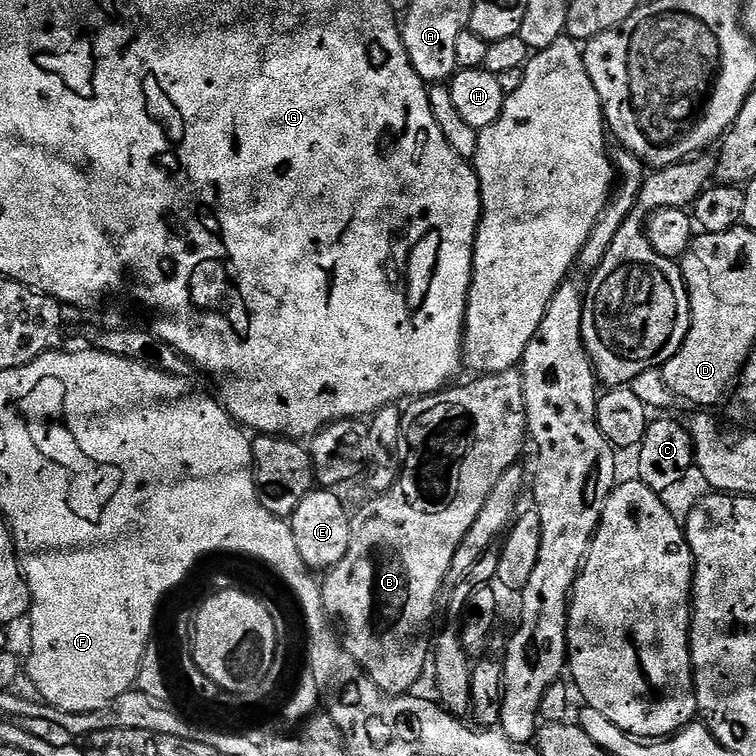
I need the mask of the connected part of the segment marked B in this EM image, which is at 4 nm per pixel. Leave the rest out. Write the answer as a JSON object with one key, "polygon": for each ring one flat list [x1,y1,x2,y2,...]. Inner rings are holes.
{"polygon":[[519,371,489,372,479,378,472,379,476,380,470,381,465,388,452,386,447,390,441,390,431,396,423,397,417,403,420,404,416,408,418,419,425,420,428,424,434,423,436,416,438,419,444,420,444,436,448,440,420,441,409,439,407,441,406,448,410,454,405,455,404,467,400,470,396,485,392,487,390,492,377,495,373,504,364,504,357,512,354,512,351,517,350,546,346,550,346,558,342,558,342,562,338,562,333,568,329,568,322,580,320,593,324,599,325,613,333,621,340,620,342,627,348,628,348,637,343,637,342,640,344,651,350,653,364,667,364,673,389,696,402,696,411,693,415,689,412,687,419,682,420,675,424,672,424,663,427,660,429,663,430,660,429,649,428,652,424,649,424,644,420,641,420,635,427,630,428,623,431,622,432,615,436,612,436,599,439,598,440,591,444,588,444,579,449,579,452,563,454,562,454,554,458,550,462,538,466,538,466,530,470,530,471,524,474,523,474,518,478,518,478,514,482,511,482,505,486,503,486,498,490,498,490,490,494,490,495,484,498,483,498,478,502,478,502,474,506,474,506,470,517,467,519,460,516,459,519,458,520,451,524,448,524,440,526,444,528,415,526,414,526,402,524,401,524,378],[415,459,421,460,420,472,424,476,420,476,418,469,412,468,416,464]]}

